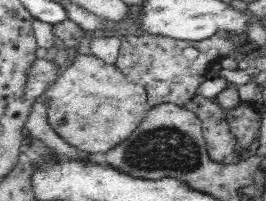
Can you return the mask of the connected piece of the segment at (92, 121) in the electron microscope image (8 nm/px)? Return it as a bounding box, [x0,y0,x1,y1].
[43,54,150,158]

